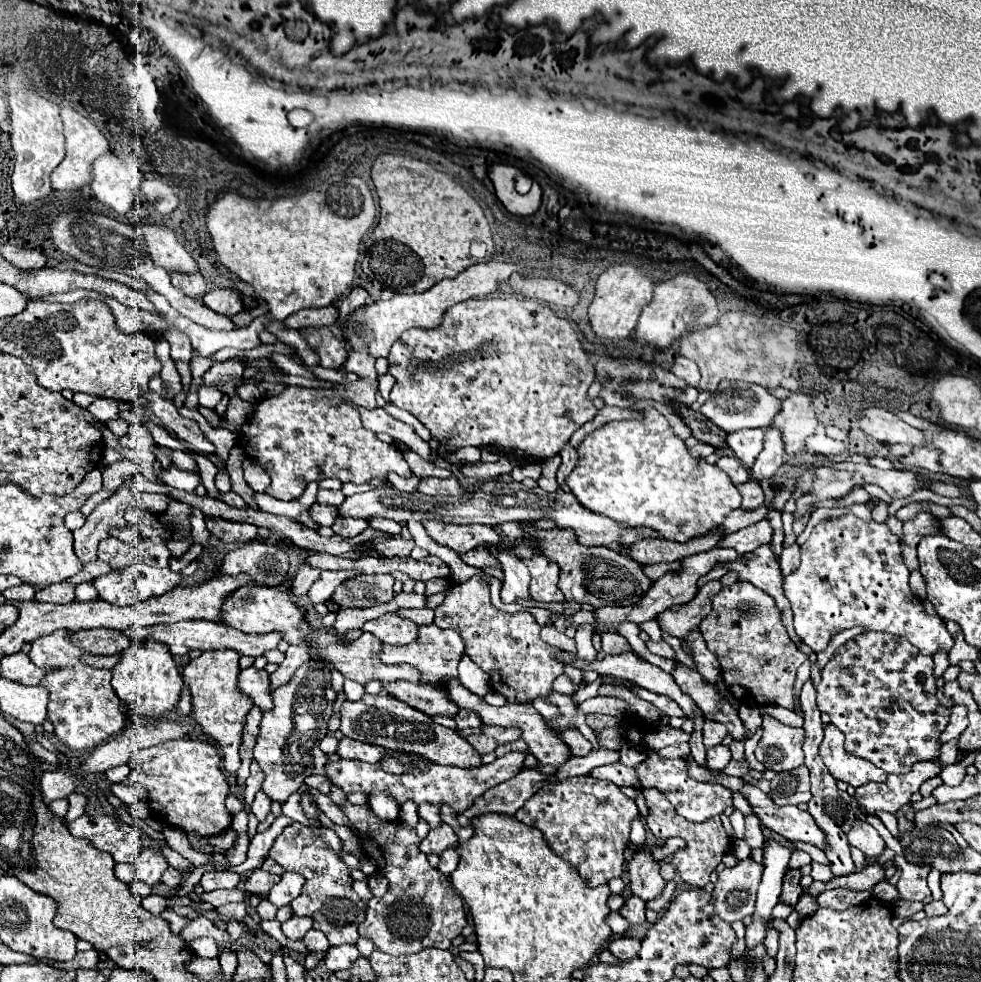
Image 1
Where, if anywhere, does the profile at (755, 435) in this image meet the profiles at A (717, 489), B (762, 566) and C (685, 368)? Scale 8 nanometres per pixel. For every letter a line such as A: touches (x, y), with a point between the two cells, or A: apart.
A: apart
B: apart
C: apart

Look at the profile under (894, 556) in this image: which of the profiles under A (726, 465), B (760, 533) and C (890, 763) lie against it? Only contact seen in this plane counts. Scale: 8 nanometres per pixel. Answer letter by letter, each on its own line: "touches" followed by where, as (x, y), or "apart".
A: apart
B: apart
C: touches (904, 639)

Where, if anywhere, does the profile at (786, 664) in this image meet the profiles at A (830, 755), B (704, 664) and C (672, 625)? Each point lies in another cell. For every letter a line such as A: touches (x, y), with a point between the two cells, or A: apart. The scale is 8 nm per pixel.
A: apart
B: touches (711, 651)
C: touches (711, 607)

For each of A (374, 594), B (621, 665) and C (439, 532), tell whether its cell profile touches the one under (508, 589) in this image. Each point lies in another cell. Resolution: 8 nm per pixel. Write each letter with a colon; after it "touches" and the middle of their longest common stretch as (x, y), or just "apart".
A: apart
B: apart
C: touches (495, 541)

